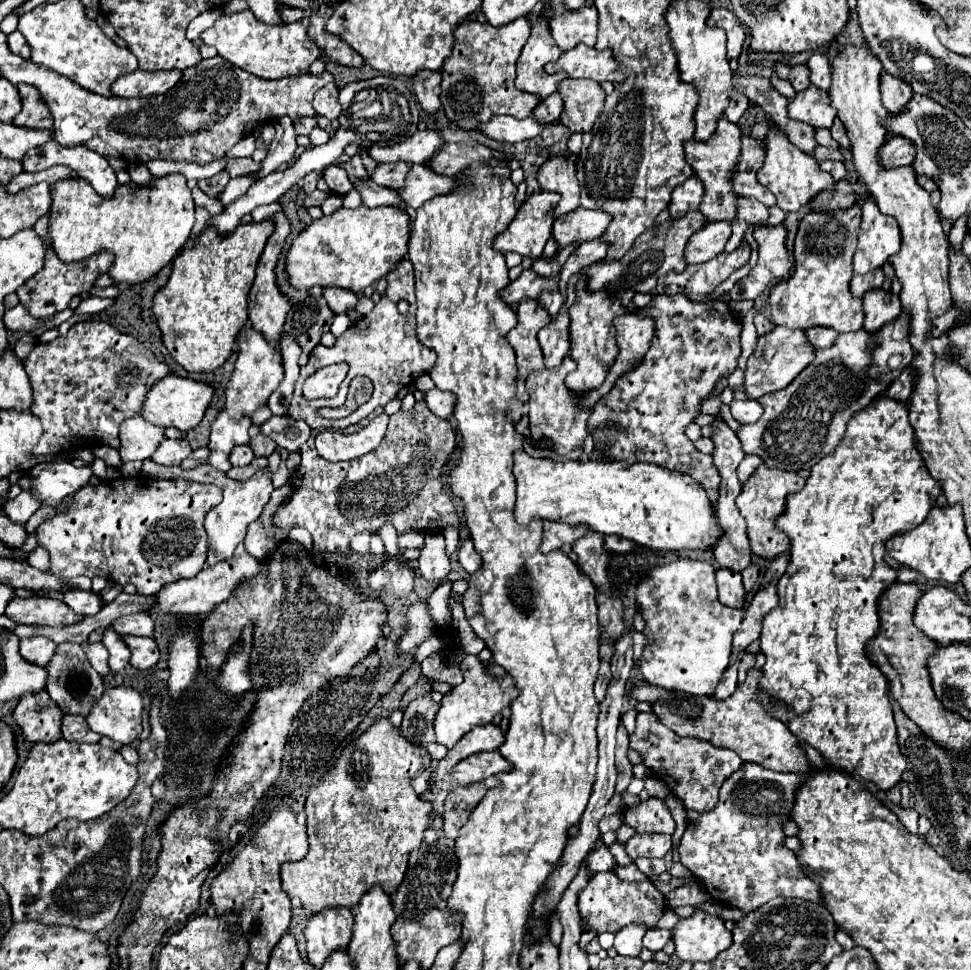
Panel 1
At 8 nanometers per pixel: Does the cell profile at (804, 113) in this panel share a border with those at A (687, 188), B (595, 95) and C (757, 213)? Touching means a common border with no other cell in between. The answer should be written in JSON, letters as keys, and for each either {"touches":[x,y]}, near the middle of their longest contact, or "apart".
{"A":"apart","B":"apart","C":"apart"}

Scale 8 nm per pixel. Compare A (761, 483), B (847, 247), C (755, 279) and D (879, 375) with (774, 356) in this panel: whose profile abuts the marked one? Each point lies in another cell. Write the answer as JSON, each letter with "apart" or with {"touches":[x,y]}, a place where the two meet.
{"A":"apart","B":{"touches":[790,327]},"C":"apart","D":{"touches":[793,378]}}

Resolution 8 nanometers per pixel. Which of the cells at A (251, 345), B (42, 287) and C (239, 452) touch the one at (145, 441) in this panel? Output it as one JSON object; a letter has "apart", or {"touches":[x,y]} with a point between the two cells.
{"A":"apart","B":"apart","C":"apart"}

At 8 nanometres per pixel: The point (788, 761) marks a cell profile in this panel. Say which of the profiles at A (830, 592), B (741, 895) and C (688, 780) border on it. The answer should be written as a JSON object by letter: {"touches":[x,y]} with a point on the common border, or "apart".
{"A":{"touches":[769,713]},"B":{"touches":[772,769]},"C":{"touches":[696,737]}}

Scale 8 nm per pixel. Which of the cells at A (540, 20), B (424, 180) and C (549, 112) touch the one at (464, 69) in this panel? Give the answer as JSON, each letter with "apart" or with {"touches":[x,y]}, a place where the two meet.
{"A":{"touches":[517,60]},"B":"apart","C":{"touches":[536,106]}}

